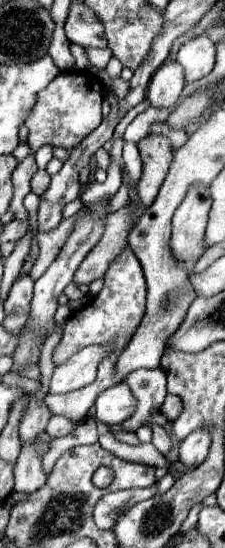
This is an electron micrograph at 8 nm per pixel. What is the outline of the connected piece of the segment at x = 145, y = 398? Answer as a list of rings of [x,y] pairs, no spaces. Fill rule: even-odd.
[[[159,367],[149,369],[149,371],[133,371],[133,375],[129,375],[127,385],[137,397],[137,409],[133,417],[121,423],[127,431],[137,431],[147,421],[157,423],[157,425],[167,423],[167,417],[159,413],[159,407],[163,405],[163,399],[167,395],[165,383],[167,383],[165,371]]]

